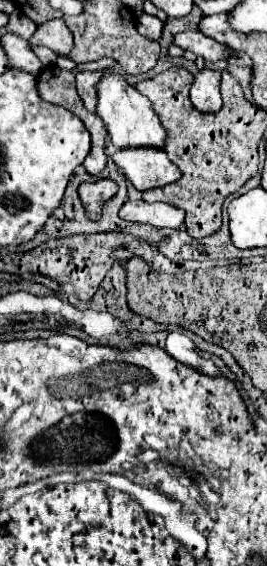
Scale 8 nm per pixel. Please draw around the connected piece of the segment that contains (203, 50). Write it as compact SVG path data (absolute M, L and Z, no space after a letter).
M187 30L187 32L175 34L173 44L183 48L183 50L191 50L193 54L203 56L209 62L217 62L221 58L227 58L233 52L231 48L227 48L227 46L223 46L223 44L219 44L219 42L199 34L199 32L195 32L195 30Z

